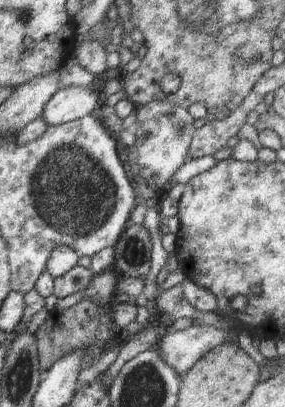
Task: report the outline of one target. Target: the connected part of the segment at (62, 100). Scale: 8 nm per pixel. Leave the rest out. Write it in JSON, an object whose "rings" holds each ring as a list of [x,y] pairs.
{"rings":[[[93,83],[85,88],[72,85],[60,89],[46,104],[39,118],[50,126],[56,126],[96,113],[104,100],[102,92],[96,88]]]}

